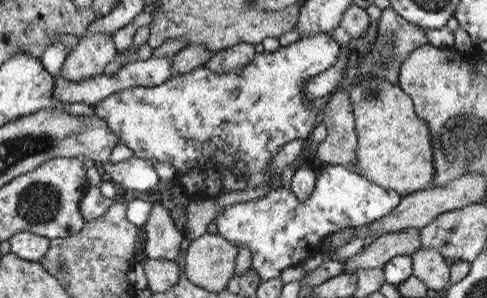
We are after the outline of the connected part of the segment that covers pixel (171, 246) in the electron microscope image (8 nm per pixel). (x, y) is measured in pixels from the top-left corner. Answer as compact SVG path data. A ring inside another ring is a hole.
M156 201L152 203L152 211L148 215L148 221L144 223L146 231L146 255L148 259L158 261L174 261L180 251L180 241L184 235L180 235L178 229L174 229L172 219L168 217L170 209L164 209Z

